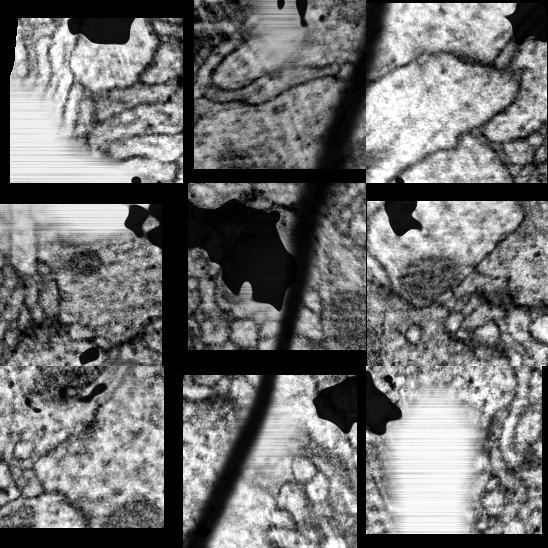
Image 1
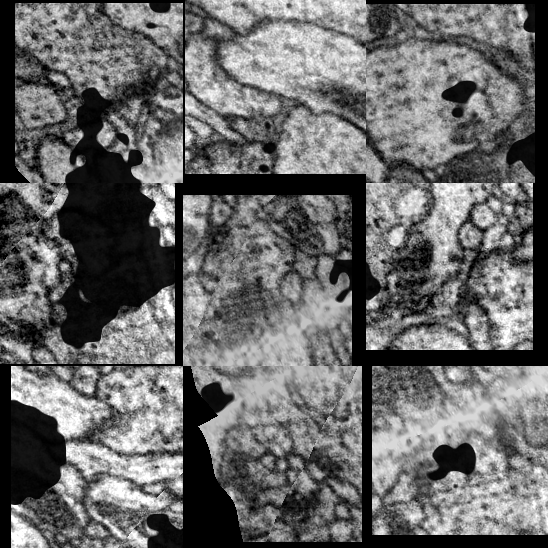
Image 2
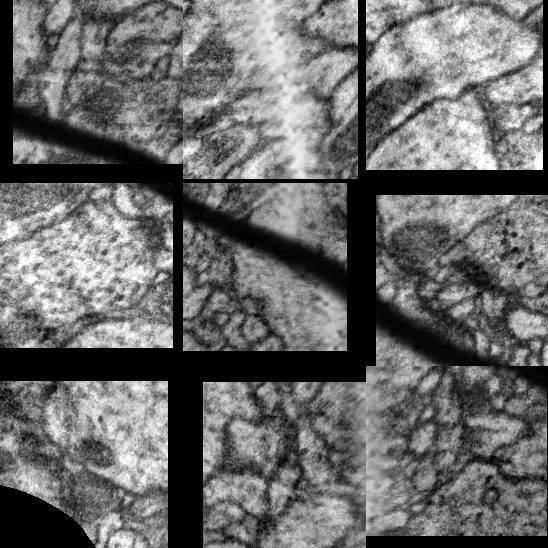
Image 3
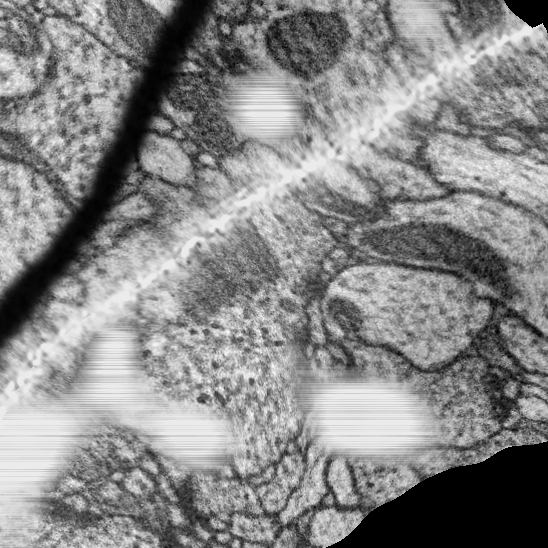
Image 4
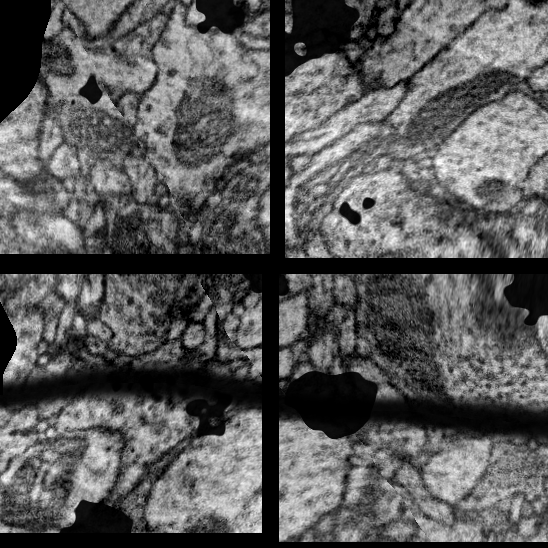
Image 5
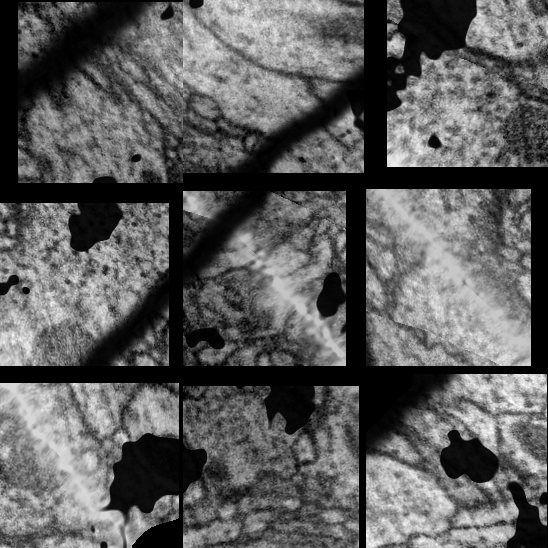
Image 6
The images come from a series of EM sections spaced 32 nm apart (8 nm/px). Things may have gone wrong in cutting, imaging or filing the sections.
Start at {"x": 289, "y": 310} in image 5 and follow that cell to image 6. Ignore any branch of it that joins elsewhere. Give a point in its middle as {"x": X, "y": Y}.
{"x": 289, "y": 258}

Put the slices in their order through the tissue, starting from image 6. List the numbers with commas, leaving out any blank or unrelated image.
6, 1, 3, 2, 4, 5

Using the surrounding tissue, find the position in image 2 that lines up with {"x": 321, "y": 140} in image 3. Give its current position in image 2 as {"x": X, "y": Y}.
{"x": 91, "y": 517}

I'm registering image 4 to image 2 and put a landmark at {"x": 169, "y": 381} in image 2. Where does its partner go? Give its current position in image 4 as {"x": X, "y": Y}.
{"x": 366, "y": 63}

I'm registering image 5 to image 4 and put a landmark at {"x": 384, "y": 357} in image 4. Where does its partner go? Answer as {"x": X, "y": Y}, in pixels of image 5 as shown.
{"x": 545, "y": 169}

